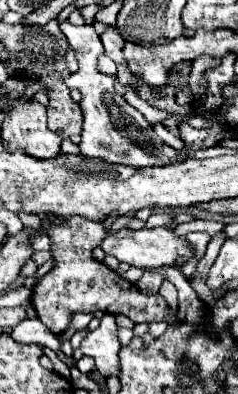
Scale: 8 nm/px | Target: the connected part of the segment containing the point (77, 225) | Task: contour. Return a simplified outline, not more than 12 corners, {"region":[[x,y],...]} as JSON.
{"region":[[80,216],[50,228],[56,266],[32,290],[52,334],[74,312],[124,314],[136,324],[170,314],[92,250],[104,224]]}

